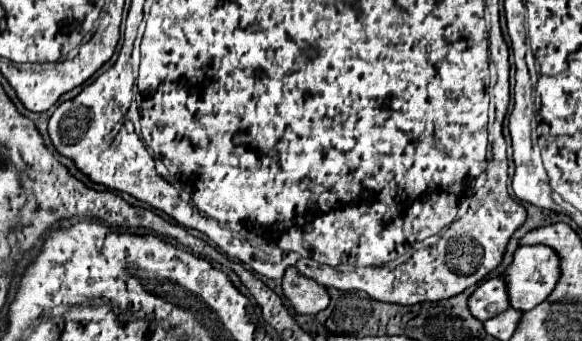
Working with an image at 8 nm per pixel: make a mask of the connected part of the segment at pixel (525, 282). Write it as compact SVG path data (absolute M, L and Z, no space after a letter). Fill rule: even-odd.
M544 245L518 247L512 263L502 273L504 283L508 283L508 301L512 303L512 309L528 311L528 309L540 305L556 287L556 281L560 277L558 265L560 265L560 259L558 259L556 251L552 251L550 247L544 247Z

